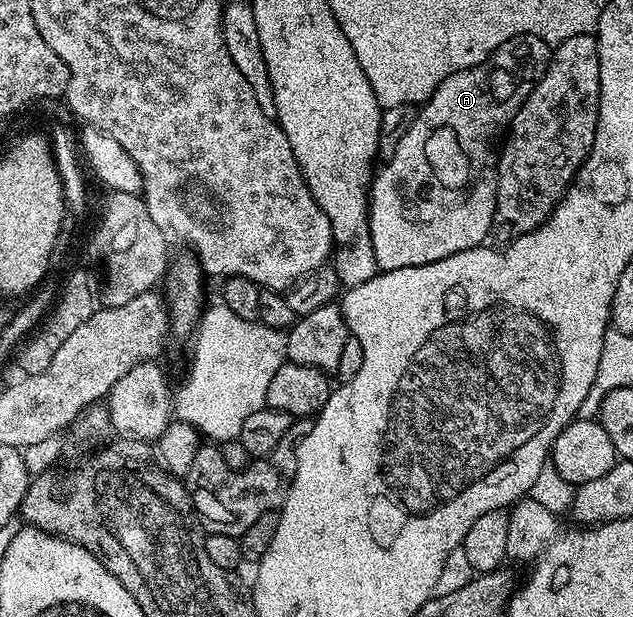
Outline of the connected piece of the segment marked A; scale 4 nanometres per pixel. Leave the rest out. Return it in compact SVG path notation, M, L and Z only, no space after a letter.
M513 36L480 66L444 78L425 104L417 109L408 134L404 134L396 146L394 157L381 165L370 186L372 250L376 250L376 262L381 271L440 262L452 254L487 243L494 227L500 141L516 110L520 110L528 94L532 94L540 78L544 78L551 55L551 45L540 38Z

